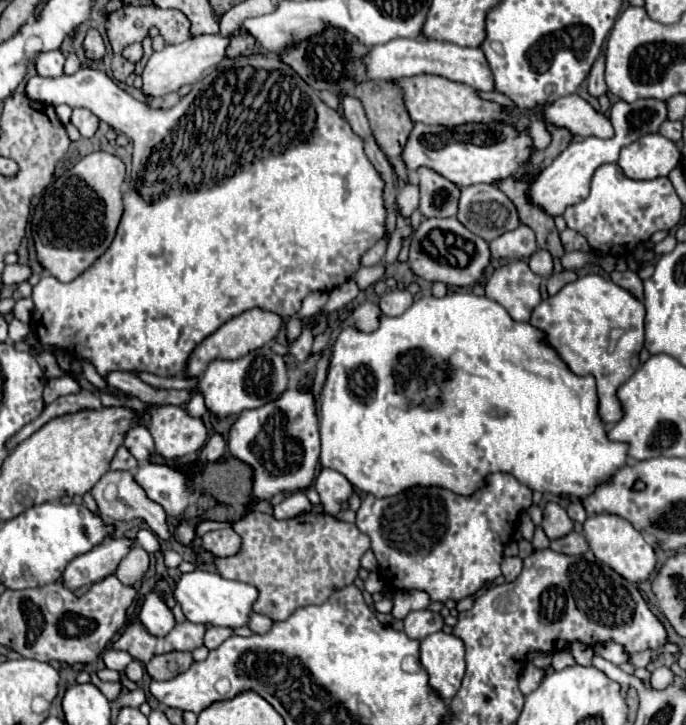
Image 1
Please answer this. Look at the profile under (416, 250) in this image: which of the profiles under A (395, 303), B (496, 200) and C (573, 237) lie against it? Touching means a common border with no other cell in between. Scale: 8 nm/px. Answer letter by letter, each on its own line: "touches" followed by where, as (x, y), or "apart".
A: apart
B: touches (470, 230)
C: apart

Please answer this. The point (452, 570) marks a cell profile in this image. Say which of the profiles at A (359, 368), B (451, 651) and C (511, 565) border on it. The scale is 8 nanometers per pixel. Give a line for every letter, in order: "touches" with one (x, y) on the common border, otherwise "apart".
A: touches (451, 489)
B: apart
C: touches (500, 566)

